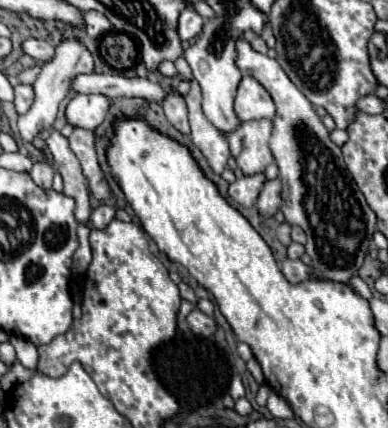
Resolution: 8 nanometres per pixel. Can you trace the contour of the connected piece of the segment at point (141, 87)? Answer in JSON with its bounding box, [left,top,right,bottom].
[72,75,168,103]

